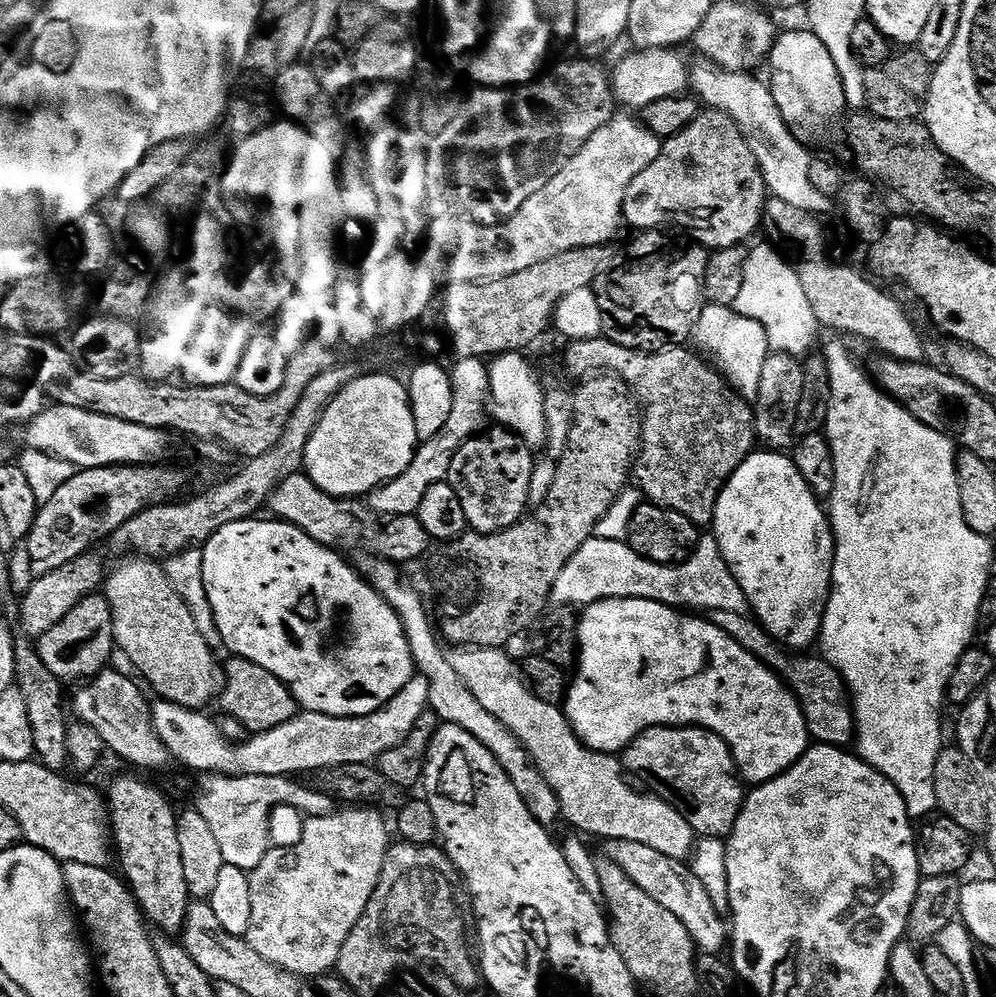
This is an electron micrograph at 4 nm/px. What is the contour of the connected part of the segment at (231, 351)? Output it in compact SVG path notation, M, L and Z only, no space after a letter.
M209 306L206 314L202 314L202 319L198 321L198 330L194 334L194 339L190 341L190 347L186 350L186 358L182 358L180 372L188 379L185 381L194 388L209 388L233 383L238 374L238 366L242 362L242 354L246 354L246 346L252 341L254 335L253 329L250 330L248 327L250 324L245 317L237 316L227 308Z

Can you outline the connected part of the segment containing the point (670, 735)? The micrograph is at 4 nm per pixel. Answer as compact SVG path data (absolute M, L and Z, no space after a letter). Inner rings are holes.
M695 726L647 728L624 749L622 763L625 773L632 775L633 772L642 783L649 784L644 786L651 789L655 795L676 807L682 818L690 822L697 837L727 838L735 830L740 807L744 805L746 788L737 769L736 759L732 757L732 749L718 734Z

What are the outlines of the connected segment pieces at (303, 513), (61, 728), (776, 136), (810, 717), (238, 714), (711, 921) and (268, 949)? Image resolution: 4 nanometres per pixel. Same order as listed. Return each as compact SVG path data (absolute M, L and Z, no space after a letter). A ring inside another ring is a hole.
M306 474L291 476L272 491L272 497L266 505L267 511L275 519L286 524L293 524L314 542L325 544L333 550L356 548L365 544L367 551L373 556L378 556L392 561L397 566L405 566L410 560L416 560L430 545L430 533L426 526L414 516L381 516L360 498L345 498L331 496L318 486Z
M28 638L16 641L15 687L20 688L26 698L26 711L30 714L30 730L34 730L35 759L46 765L50 771L63 773L69 767L66 730L70 716L64 713L66 688L62 681L46 668L46 662L40 657L37 645Z
M707 58L699 62L701 64L697 68L693 67L690 72L691 91L709 109L725 112L740 127L740 133L747 137L748 144L760 163L760 172L764 175L764 184L769 193L775 199L798 206L798 210L817 214L830 211L833 201L822 195L812 181L810 166L814 159L813 153L808 153L811 151L805 144L798 142L798 138L794 138L794 134L786 126L782 110L778 110L778 102L774 102L771 87L765 81L763 84L758 77L752 76L756 74L727 72Z
M718 610L711 613L711 622L718 626L734 642L742 646L754 658L758 658L772 672L775 672L788 689L800 701L804 711L808 735L816 744L829 744L835 748L844 748L853 743L856 735L856 714L847 684L840 677L840 672L823 655L808 657L800 650L789 650L779 640L768 633L759 622L748 614L732 614L730 610Z
M232 656L229 661L223 665L224 688L218 697L218 704L225 708L227 715L238 718L252 734L269 732L274 726L282 726L296 717L298 705L289 685L274 678L270 670L262 670L262 666L243 660L241 656Z
M609 840L603 845L603 855L612 860L629 875L636 886L642 886L658 906L666 906L682 926L692 935L692 941L701 953L716 952L726 944L726 920L722 913L710 900L710 894L706 892L706 886L698 882L698 878L692 872L691 867L685 861L666 858L659 850L653 850L650 846L642 846L642 842L622 842L621 840Z
M344 806L325 816L307 817L303 821L305 823L304 829L300 832L300 841L297 844L292 844L289 848L269 847L266 858L262 858L262 862L258 862L258 866L250 873L248 878L250 882L250 898L247 905L250 910L250 930L246 939L250 946L254 946L254 950L258 950L258 954L274 958L276 965L280 968L285 968L305 978L312 978L311 976L319 978L331 973L339 965L342 946L346 942L346 938L350 938L350 930L354 930L354 926L358 922L358 918L362 918L366 906L373 903L374 897L377 895L377 893L375 894L376 887L380 884L380 875L384 872L384 859L388 856L390 824L389 821L388 824L384 821L383 815L385 816L383 811L372 806Z

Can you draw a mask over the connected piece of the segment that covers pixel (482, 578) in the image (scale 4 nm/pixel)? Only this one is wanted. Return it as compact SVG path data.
M596 374L591 378L585 379L581 384L584 385L582 385L580 389L577 387L574 392L576 398L576 416L572 420L568 449L563 452L558 461L554 486L550 492L550 498L546 500L544 507L539 509L537 516L540 517L538 517L537 520L522 518L517 524L501 532L474 532L469 530L456 540L447 541L447 543L441 547L444 549L441 550L440 557L436 560L436 612L434 608L434 620L438 625L439 635L443 637L449 645L503 649L505 646L508 646L504 644L510 643L515 636L522 635L540 615L543 617L545 615L544 607L549 607L552 599L554 582L558 582L558 576L562 574L562 570L566 564L570 562L570 558L574 558L574 554L578 549L581 548L587 540L591 540L595 537L598 522L602 522L606 510L610 510L610 506L614 506L614 502L624 492L624 489L629 487L630 477L634 472L634 465L640 455L640 445L644 434L644 425L641 420L641 401L638 399L636 393L628 387L628 383L615 374Z

